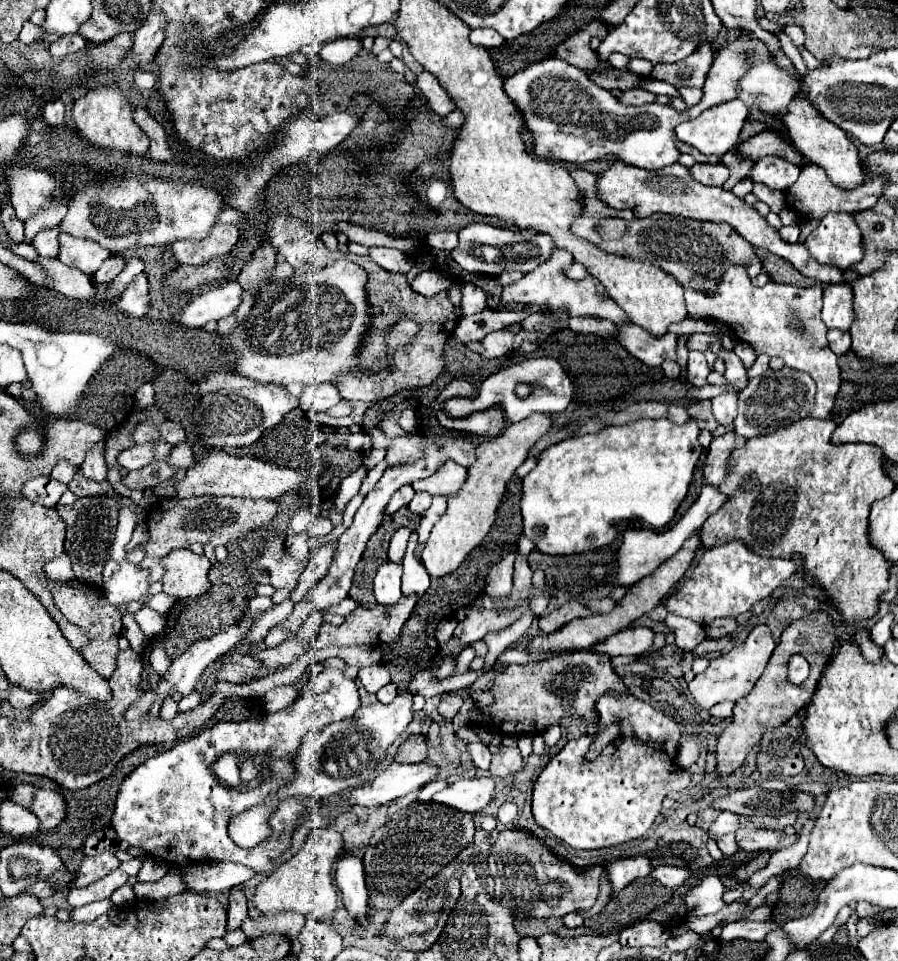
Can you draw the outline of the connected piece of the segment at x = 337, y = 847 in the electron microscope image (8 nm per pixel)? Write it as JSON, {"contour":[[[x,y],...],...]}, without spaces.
{"contour":[[[313,829],[303,847],[275,869],[265,881],[255,887],[253,905],[263,915],[295,911],[313,919],[327,919],[337,909],[337,891],[331,877],[331,865],[343,849],[341,833],[333,829]]]}

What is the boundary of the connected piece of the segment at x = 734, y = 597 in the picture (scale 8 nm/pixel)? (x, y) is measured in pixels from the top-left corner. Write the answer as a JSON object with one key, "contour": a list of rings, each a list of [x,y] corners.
{"contour":[[[729,541],[715,545],[713,549],[703,553],[703,559],[693,569],[693,577],[685,581],[685,585],[667,599],[667,611],[687,617],[701,627],[709,625],[717,617],[743,615],[749,613],[751,607],[769,597],[775,587],[799,573],[801,559],[767,559],[751,553],[741,541]]]}

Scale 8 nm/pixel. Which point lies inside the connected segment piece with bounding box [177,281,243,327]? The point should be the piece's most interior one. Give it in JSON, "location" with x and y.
{"location":[221,302]}

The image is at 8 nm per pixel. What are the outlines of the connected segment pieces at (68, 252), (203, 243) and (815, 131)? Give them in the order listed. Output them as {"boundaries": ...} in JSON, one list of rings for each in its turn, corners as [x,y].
{"boundaries":[[[[69,233],[59,235],[59,261],[69,267],[77,267],[87,275],[93,275],[109,255],[111,253],[95,241],[77,239]]],[[[213,225],[201,241],[175,241],[173,255],[181,265],[203,265],[213,257],[227,255],[239,239],[237,225]]],[[[803,85],[799,87],[799,93],[795,95],[795,99],[789,103],[787,111],[781,115],[781,121],[785,123],[795,147],[811,163],[823,167],[835,185],[853,189],[855,185],[861,185],[867,179],[867,173],[861,169],[861,157],[857,153],[857,147],[837,125],[831,125],[831,121],[823,119],[819,109],[807,99],[807,89]]]]}

